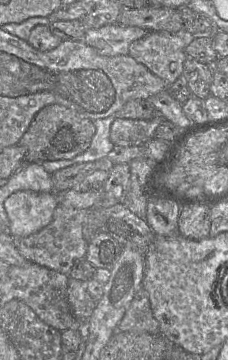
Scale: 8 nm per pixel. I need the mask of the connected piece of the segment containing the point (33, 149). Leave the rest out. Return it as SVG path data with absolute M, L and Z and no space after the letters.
M50 104L39 110L18 145L25 149L25 163L68 160L83 153L95 134L95 125L75 111L60 105Z

